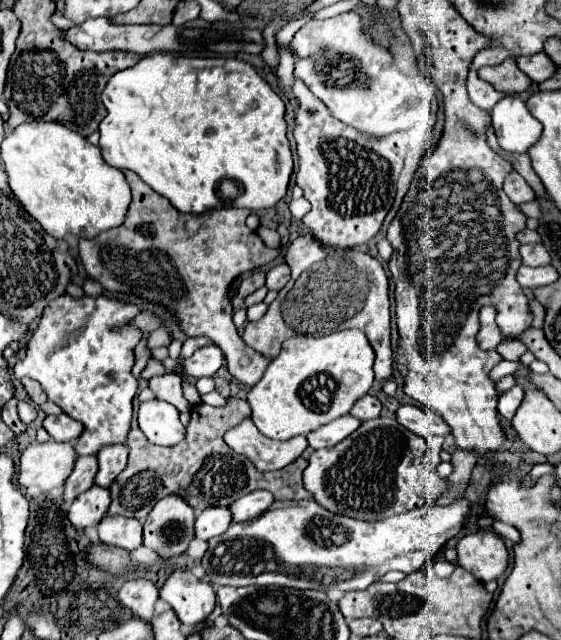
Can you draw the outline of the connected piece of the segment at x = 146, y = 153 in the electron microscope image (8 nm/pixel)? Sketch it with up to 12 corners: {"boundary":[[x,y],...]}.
{"boundary":[[155,52],[101,152],[179,212],[287,192],[285,102],[237,58]]}

